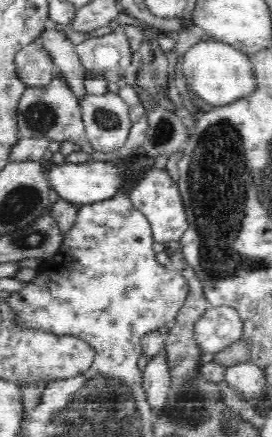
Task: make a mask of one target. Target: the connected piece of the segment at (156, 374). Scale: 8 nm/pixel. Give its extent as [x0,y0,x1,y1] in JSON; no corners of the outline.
[143,350,170,408]

